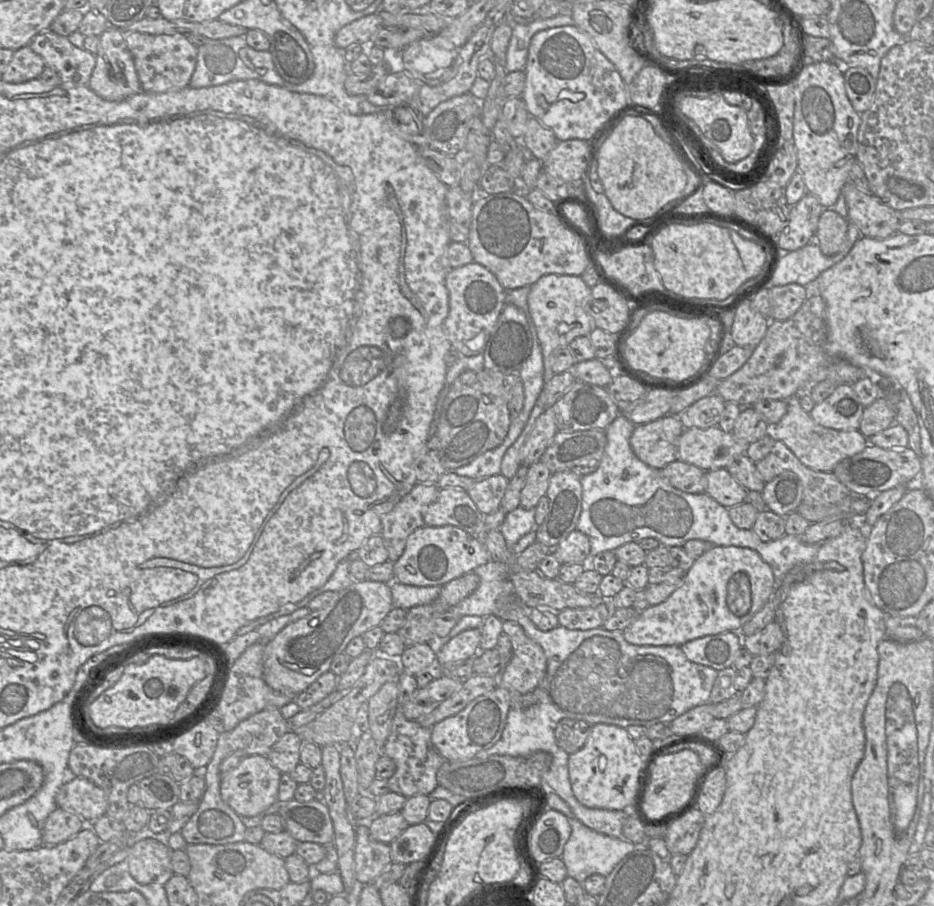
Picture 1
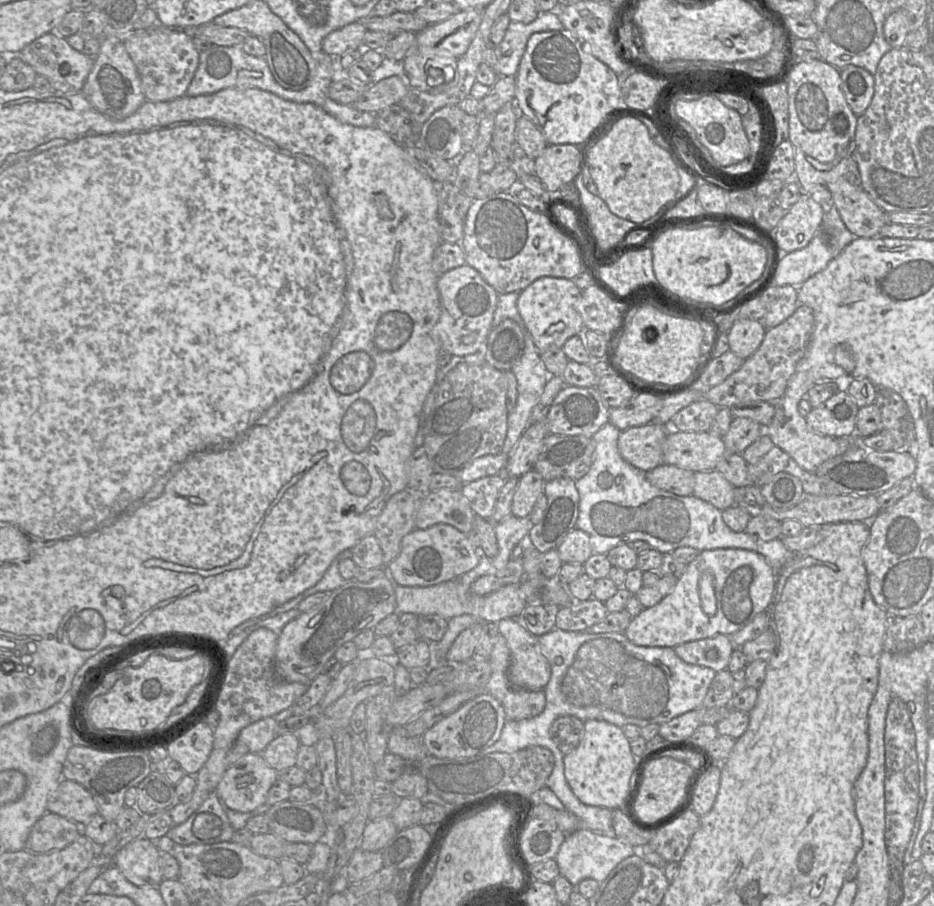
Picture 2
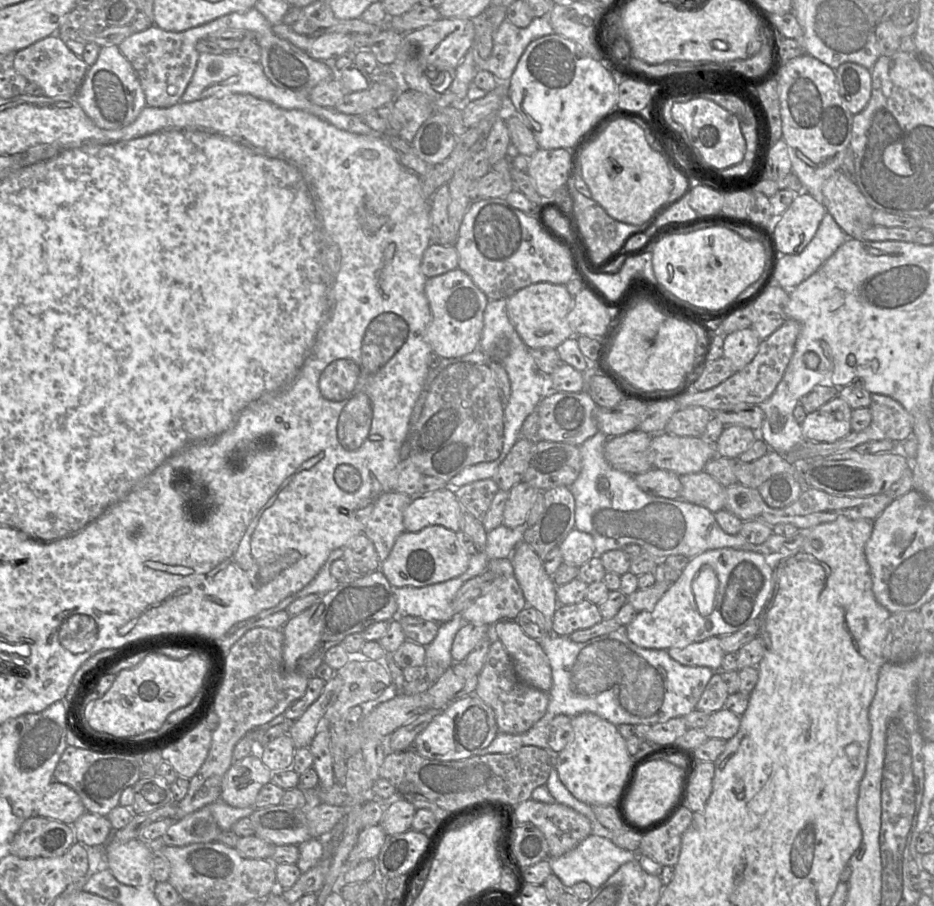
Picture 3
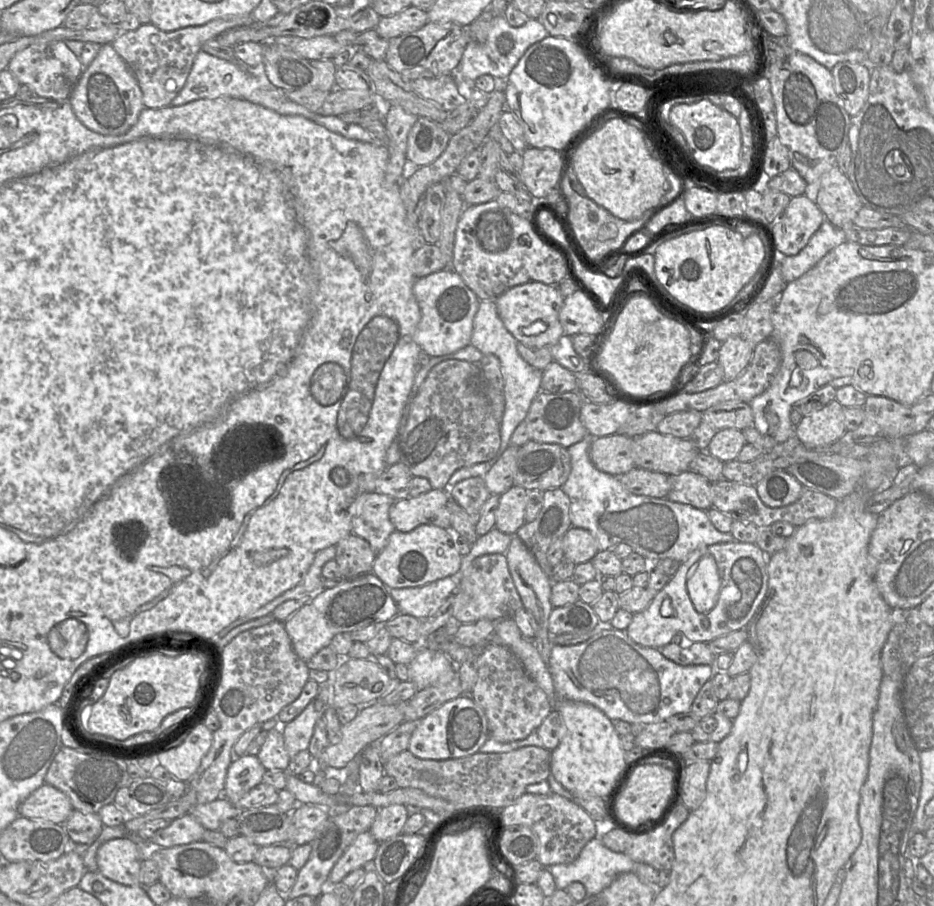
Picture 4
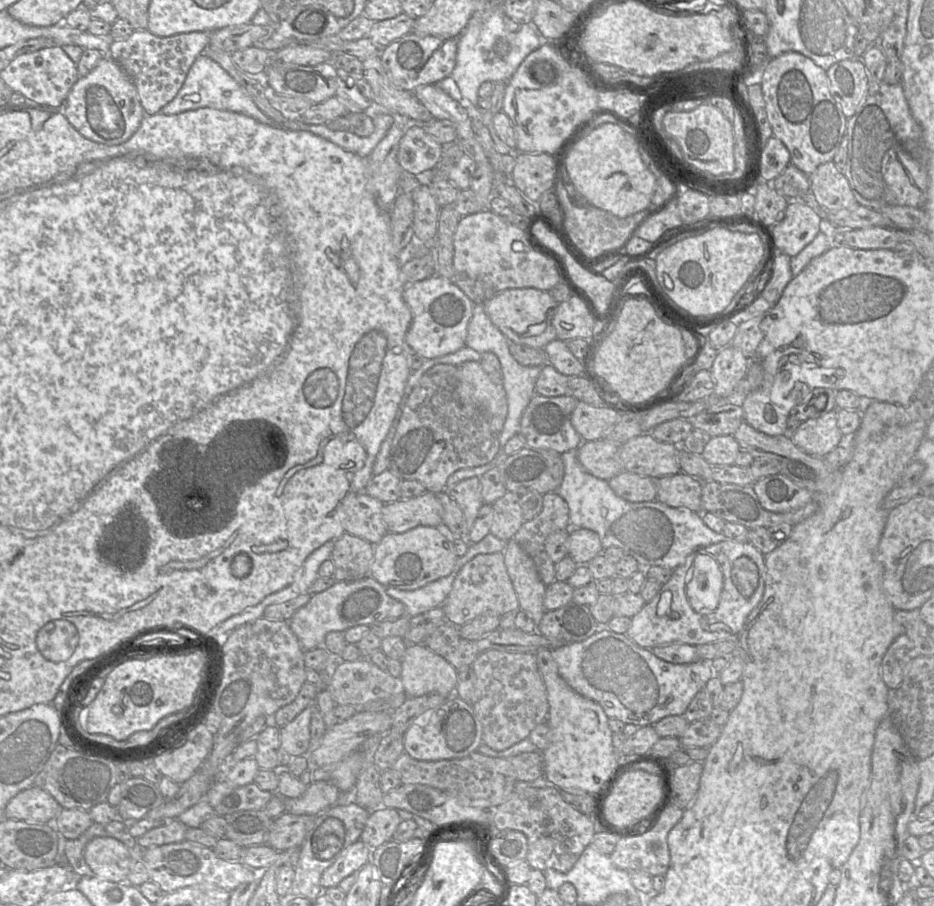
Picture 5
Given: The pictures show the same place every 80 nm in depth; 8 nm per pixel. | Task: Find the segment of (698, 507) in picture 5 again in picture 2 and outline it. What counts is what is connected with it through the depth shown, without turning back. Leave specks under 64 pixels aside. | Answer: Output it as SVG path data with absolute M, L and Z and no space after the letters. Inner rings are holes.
M716 469L694 473L693 495L719 510L734 505L735 487Z

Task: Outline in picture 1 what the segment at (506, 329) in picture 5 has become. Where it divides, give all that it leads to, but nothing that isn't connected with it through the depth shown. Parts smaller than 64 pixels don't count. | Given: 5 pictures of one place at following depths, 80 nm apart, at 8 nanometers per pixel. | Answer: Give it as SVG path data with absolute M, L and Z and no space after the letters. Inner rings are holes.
M546 274L530 286L527 304L531 319L536 327L543 356L543 380L548 382L554 375L551 366L551 355L559 347L568 345L579 336L588 336L594 328L585 305L590 307L591 287L587 286L580 276Z

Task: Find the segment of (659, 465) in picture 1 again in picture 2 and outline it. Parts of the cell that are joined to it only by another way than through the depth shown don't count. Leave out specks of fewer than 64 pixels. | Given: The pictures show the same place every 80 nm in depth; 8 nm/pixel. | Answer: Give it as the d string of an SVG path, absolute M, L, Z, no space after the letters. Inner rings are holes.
M650 422L621 431L617 441L620 456L633 467L650 471L664 463L663 443L670 426Z

